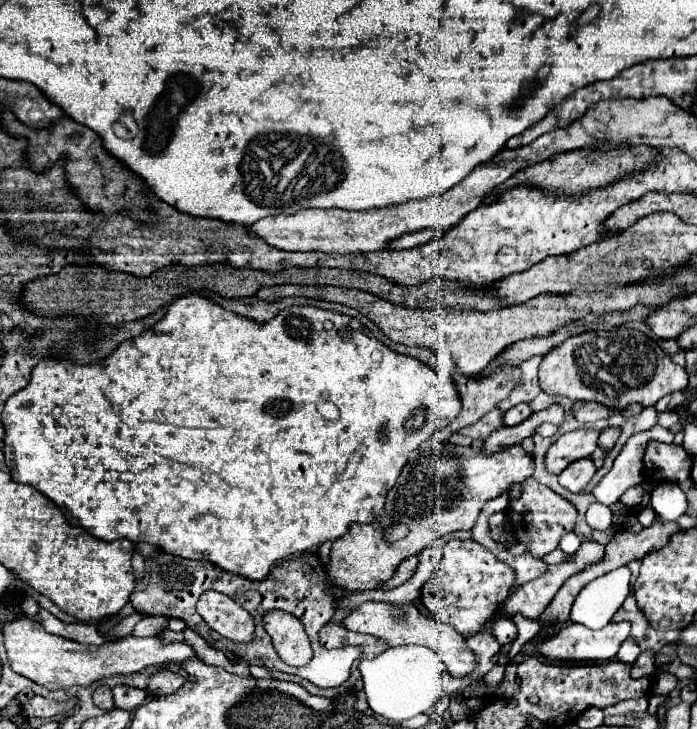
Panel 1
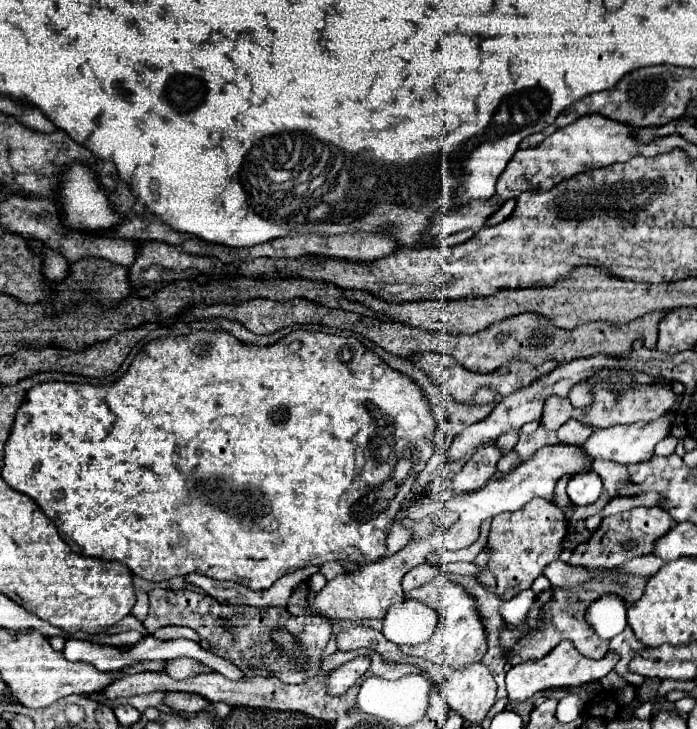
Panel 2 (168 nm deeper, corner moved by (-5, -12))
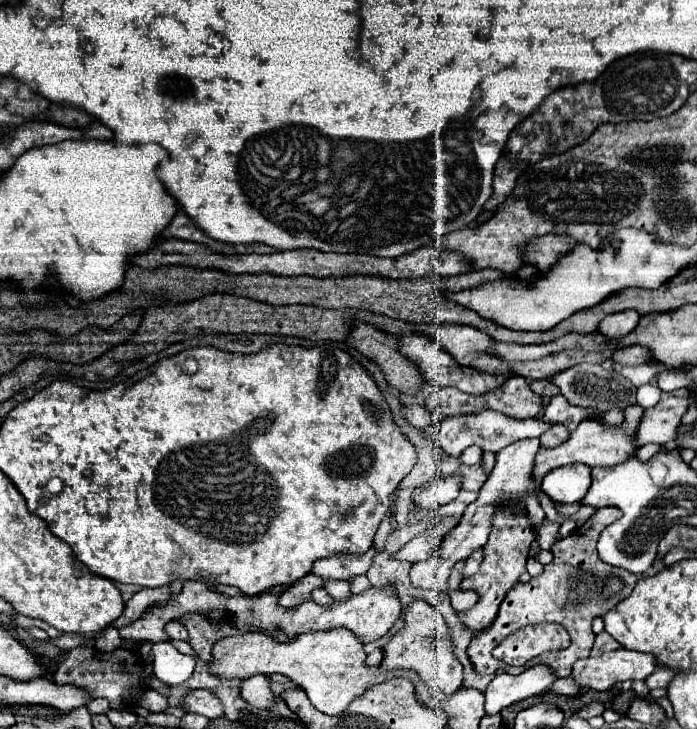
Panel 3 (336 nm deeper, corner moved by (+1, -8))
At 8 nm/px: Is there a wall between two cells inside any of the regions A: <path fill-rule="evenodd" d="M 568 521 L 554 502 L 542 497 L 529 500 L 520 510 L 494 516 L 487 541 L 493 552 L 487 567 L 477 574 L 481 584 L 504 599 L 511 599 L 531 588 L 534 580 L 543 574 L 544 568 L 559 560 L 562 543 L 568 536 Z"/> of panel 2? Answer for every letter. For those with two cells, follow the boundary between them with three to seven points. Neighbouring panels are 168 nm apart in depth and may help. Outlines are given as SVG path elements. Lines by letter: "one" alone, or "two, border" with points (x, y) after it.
A: one

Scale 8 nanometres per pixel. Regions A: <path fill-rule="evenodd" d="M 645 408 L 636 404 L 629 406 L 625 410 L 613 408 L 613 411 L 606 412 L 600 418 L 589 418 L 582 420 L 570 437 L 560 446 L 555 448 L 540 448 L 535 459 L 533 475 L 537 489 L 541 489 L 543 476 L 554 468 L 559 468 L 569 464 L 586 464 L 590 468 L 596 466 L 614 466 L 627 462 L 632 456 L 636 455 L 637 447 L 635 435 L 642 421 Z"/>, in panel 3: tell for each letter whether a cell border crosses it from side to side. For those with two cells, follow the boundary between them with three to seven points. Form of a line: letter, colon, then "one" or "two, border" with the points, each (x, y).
A: two, border (624, 410), (621, 422), (614, 426), (602, 423), (599, 418)

